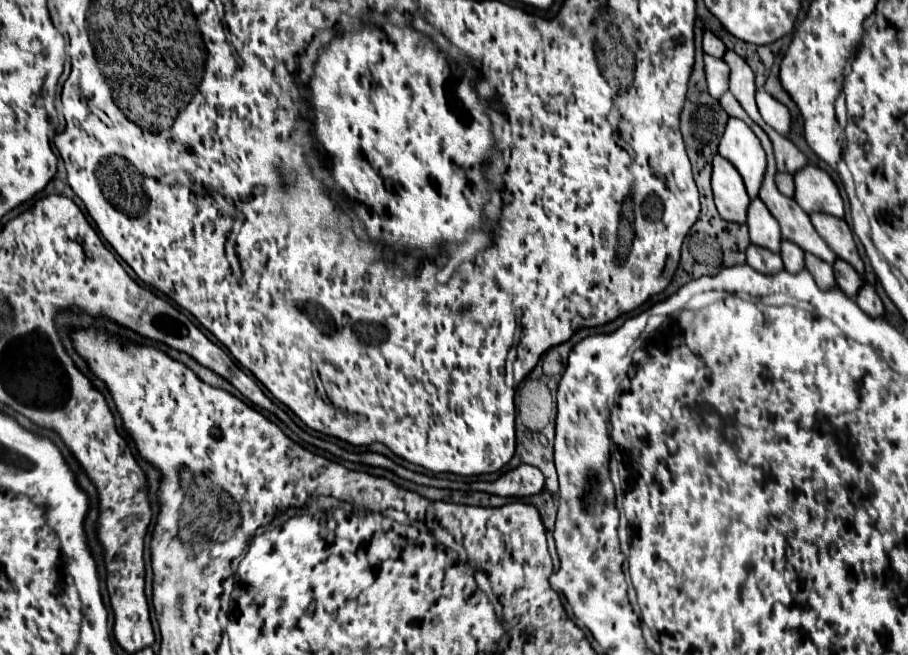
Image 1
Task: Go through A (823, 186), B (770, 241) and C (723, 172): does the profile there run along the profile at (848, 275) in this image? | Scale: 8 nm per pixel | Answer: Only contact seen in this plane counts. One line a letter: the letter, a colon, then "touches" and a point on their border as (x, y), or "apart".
A: apart
B: apart
C: apart

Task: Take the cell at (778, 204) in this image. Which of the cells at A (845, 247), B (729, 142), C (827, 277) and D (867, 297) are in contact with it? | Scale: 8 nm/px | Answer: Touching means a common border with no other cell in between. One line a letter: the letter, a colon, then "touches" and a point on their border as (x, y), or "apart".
A: touches (821, 237)
B: touches (761, 147)
C: touches (819, 257)
D: apart

